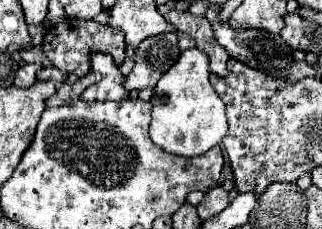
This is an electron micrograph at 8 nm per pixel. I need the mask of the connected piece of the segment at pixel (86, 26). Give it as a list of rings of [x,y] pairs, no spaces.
[[[65,19],[63,23],[51,27],[45,33],[43,51],[57,69],[83,77],[87,73],[87,57],[91,53],[107,53],[115,59],[115,65],[121,67],[125,59],[125,41],[123,41],[123,33],[109,25],[99,25],[95,21],[83,21],[83,19],[73,19],[73,21]]]

